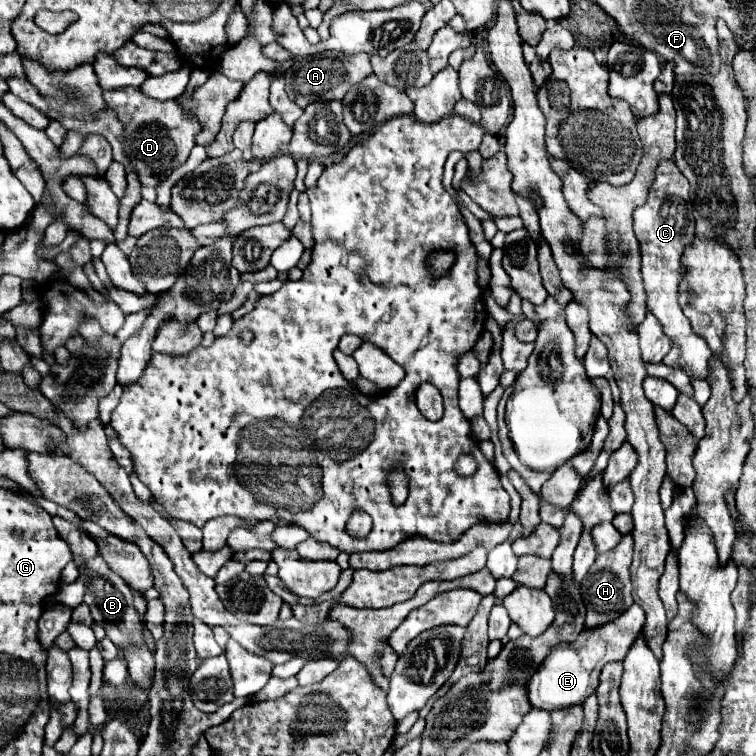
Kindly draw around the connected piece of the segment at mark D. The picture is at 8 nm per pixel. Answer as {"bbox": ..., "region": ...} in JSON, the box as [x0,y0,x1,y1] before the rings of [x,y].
{"bbox":[103,88,201,202],"region":[[[137,88],[109,90],[103,94],[103,98],[107,106],[111,106],[111,110],[119,116],[119,120],[127,124],[127,132],[123,134],[123,150],[127,152],[127,158],[139,176],[141,198],[153,202],[157,186],[187,160],[201,126],[195,118],[185,118],[175,100],[153,100],[143,96],[143,92]]]}

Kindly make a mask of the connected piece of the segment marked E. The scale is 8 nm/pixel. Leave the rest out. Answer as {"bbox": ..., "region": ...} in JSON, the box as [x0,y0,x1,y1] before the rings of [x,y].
{"bbox":[529,604,645,712],"region":[[[633,604],[627,612],[623,612],[623,616],[619,616],[619,620],[611,620],[611,624],[603,624],[603,628],[585,630],[575,642],[561,642],[553,646],[529,680],[531,706],[551,712],[553,708],[569,708],[575,704],[583,704],[583,700],[597,690],[601,668],[607,662],[623,660],[627,656],[631,644],[641,634],[643,624],[645,612],[639,604]]]}

